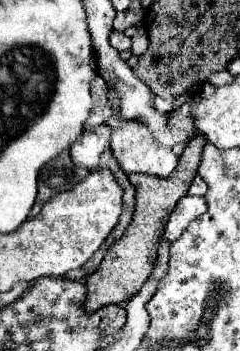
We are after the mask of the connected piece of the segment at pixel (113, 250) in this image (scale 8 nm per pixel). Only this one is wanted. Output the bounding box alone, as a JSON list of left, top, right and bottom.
[86,135,206,313]

